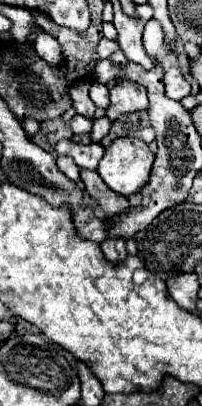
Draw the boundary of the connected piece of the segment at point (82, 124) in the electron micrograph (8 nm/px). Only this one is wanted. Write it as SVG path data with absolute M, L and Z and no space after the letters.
M75 115L75 117L71 119L71 129L73 129L73 133L77 133L77 135L91 133L91 127L93 127L93 119L89 119L89 117Z

